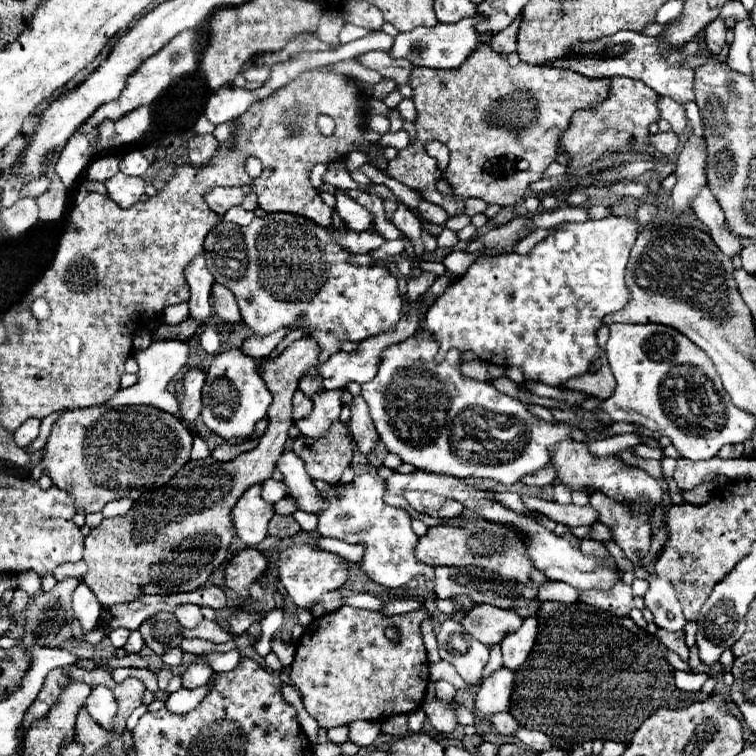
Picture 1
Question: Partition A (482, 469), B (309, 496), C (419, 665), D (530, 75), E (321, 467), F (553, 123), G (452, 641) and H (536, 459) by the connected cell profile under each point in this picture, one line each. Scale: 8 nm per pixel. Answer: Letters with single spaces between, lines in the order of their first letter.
A H
B
C
D F
E
G

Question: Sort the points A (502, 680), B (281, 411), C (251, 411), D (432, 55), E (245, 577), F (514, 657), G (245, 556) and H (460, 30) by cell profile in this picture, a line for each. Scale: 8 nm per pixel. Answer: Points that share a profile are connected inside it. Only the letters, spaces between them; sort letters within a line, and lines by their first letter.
A
B
C
D H
E G
F

